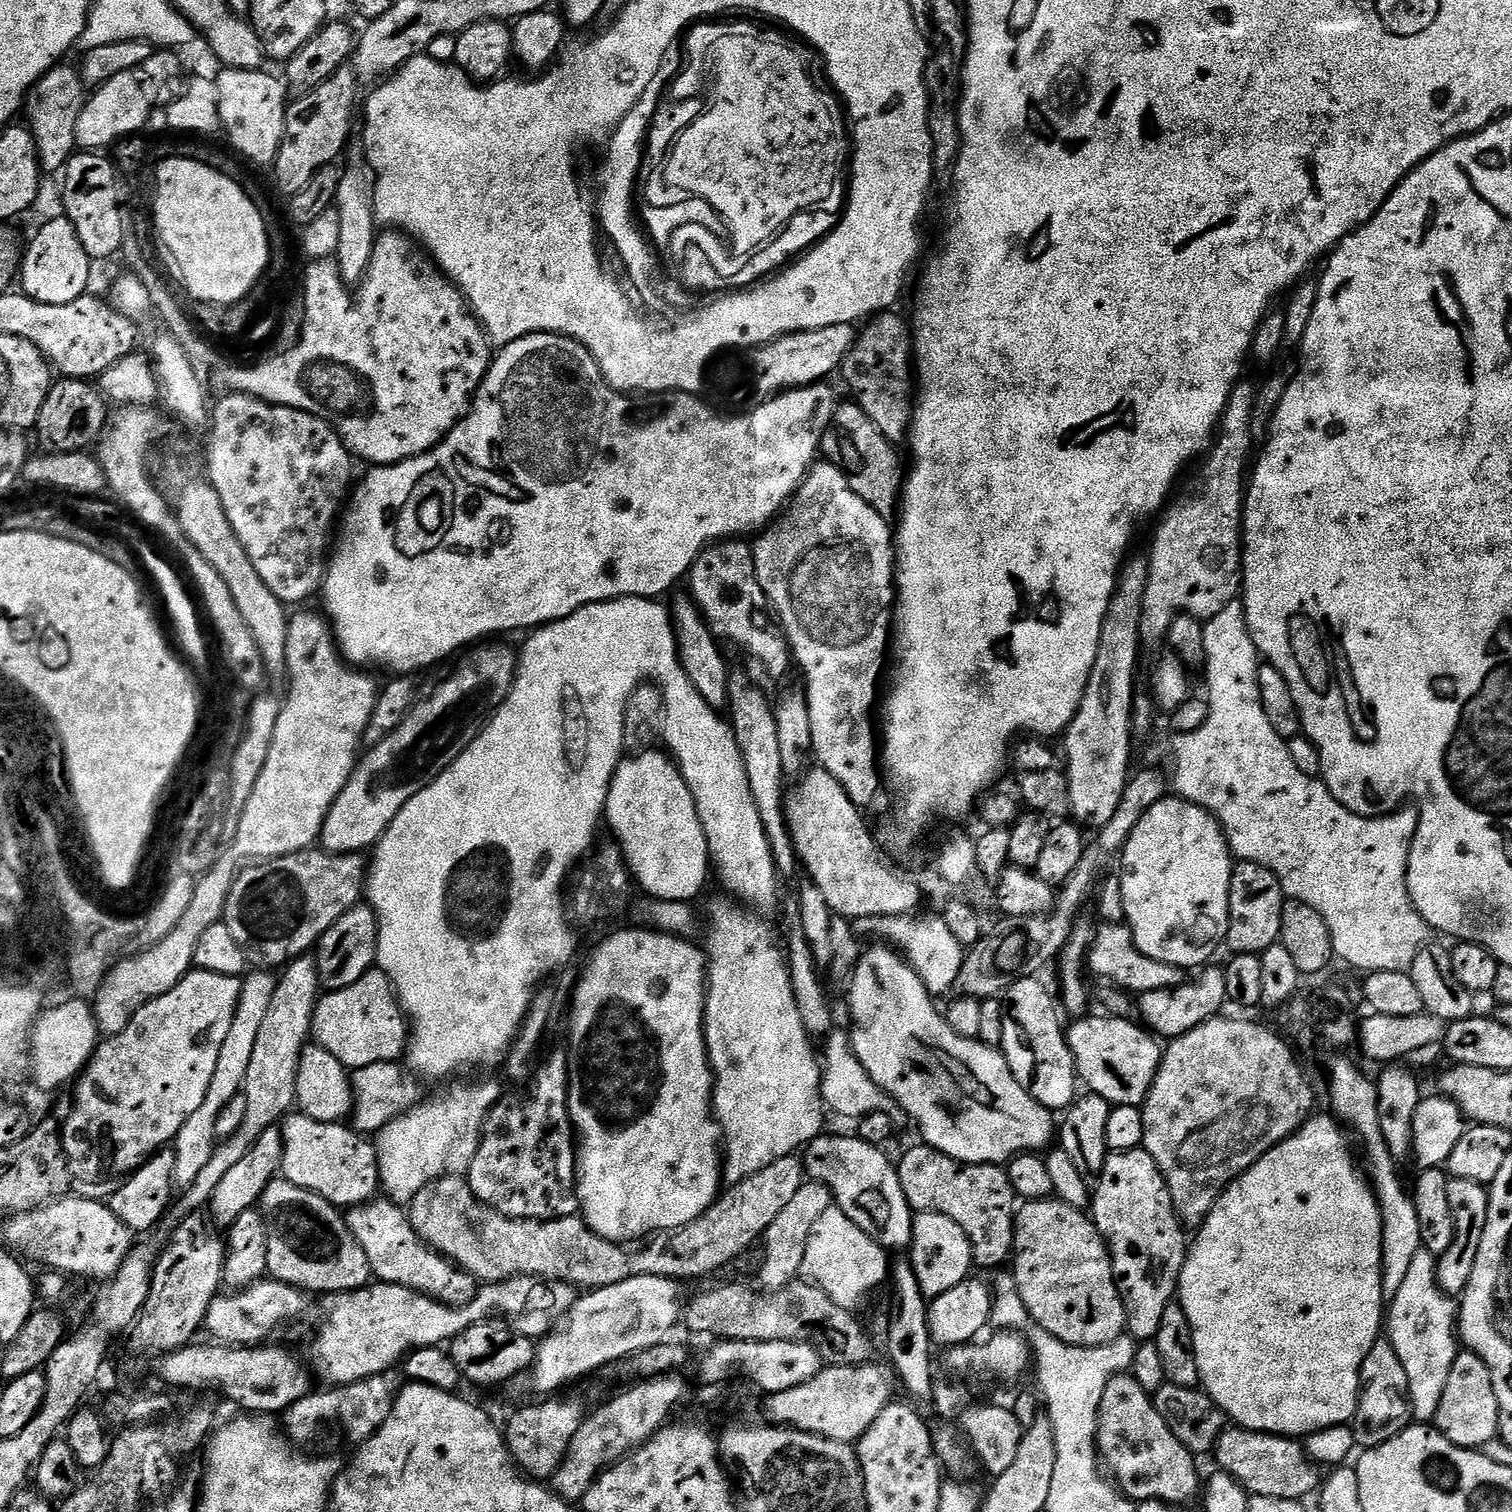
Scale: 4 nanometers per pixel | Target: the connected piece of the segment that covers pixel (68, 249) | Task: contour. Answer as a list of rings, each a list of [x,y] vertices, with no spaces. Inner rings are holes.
[[[57,216],[57,220],[46,221],[37,230],[36,237],[26,244],[18,273],[18,284],[24,295],[50,306],[62,306],[85,295],[89,291],[88,279],[91,278],[94,268],[86,250],[82,250],[82,242],[78,242],[78,230],[74,230],[67,216]]]

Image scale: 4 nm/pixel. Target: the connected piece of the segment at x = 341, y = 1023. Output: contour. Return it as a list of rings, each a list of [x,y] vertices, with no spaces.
[[[370,971],[362,978],[358,978],[354,986],[346,986],[337,992],[325,991],[316,1001],[316,1013],[312,1019],[312,1036],[315,1043],[330,1050],[330,1054],[334,1054],[334,1058],[338,1058],[338,1062],[342,1062],[349,1070],[374,1066],[374,1062],[390,1064],[399,1061],[405,1055],[409,1035],[410,1025],[404,1009],[396,999],[396,989],[392,987],[385,972]]]

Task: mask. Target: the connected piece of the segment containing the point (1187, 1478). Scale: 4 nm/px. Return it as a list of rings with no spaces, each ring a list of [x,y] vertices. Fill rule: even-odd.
[[[1121,1374],[1106,1382],[1106,1390],[1102,1394],[1102,1406],[1098,1410],[1098,1426],[1096,1427],[1096,1446],[1098,1455],[1117,1488],[1133,1502],[1142,1500],[1161,1500],[1167,1504],[1183,1506],[1187,1500],[1197,1499],[1202,1488],[1200,1472],[1196,1469],[1197,1457],[1178,1438],[1174,1438],[1174,1430],[1166,1426],[1162,1414],[1158,1414],[1156,1401],[1130,1374]]]

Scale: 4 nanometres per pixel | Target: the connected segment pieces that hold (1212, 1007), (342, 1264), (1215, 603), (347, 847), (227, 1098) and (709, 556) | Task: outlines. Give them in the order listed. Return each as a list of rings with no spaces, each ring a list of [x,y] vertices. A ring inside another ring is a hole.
[[[1205,967],[1199,973],[1201,976],[1197,980],[1189,979],[1177,988],[1139,993],[1138,1012],[1140,1008],[1141,1017],[1139,1016],[1139,1019],[1142,1021],[1143,1027],[1157,1037],[1171,1042],[1177,1040],[1180,1036],[1190,1034],[1190,1030],[1194,1030],[1198,1026],[1205,1024],[1206,1021],[1214,1020],[1221,1015],[1225,1011],[1224,1004],[1226,1005],[1228,1000],[1226,978],[1224,977],[1223,967],[1212,967]]]
[[[277,1178],[271,1180],[266,1186],[266,1190],[260,1195],[258,1208],[263,1212],[265,1221],[273,1229],[281,1228],[282,1231],[288,1232],[288,1248],[292,1251],[284,1268],[273,1267],[271,1269],[271,1279],[281,1280],[283,1284],[290,1284],[308,1294],[313,1294],[312,1292],[320,1292],[319,1294],[355,1292],[358,1288],[368,1287],[373,1279],[373,1274],[370,1262],[366,1258],[366,1250],[362,1250],[362,1246],[358,1246],[354,1234],[350,1234],[347,1219],[336,1205],[302,1186],[294,1186],[294,1182]]]
[[[1247,382],[1237,384],[1236,389],[1232,391],[1232,397],[1229,398],[1228,405],[1220,421],[1218,435],[1215,437],[1212,447],[1208,449],[1206,455],[1203,457],[1202,463],[1204,463],[1204,465],[1189,478],[1188,485],[1184,488],[1184,493],[1182,493],[1180,497],[1177,495],[1175,499],[1163,509],[1162,515],[1159,517],[1159,520],[1161,519],[1160,525],[1156,528],[1156,537],[1152,540],[1152,556],[1150,555],[1150,559],[1148,560],[1148,581],[1144,587],[1144,613],[1140,619],[1140,635],[1145,641],[1163,641],[1165,637],[1167,637],[1170,626],[1174,622],[1176,616],[1195,616],[1197,620],[1206,622],[1210,618],[1214,618],[1214,614],[1219,614],[1221,610],[1226,610],[1226,606],[1230,606],[1230,602],[1234,602],[1241,595],[1242,521],[1244,518],[1244,497],[1246,495],[1246,473],[1250,468],[1250,458],[1248,462],[1248,455],[1254,452],[1254,445],[1251,440],[1250,420],[1256,394],[1257,389],[1253,387],[1253,385],[1250,386]]]
[[[500,644],[479,648],[472,650],[477,652],[469,651],[460,669],[445,684],[438,685],[424,701],[421,699],[391,734],[359,757],[348,784],[324,819],[318,841],[323,851],[364,854],[375,849],[398,810],[402,810],[414,794],[434,783],[436,777],[468,749],[470,742],[478,738],[490,719],[488,704],[498,709],[510,694],[518,663],[517,653]]]
[[[264,970],[259,971],[256,973],[253,971],[243,977],[234,1022],[230,1022],[230,1034],[226,1034],[226,1042],[222,1042],[222,1050],[218,1054],[218,1067],[214,1070],[210,1090],[206,1090],[206,1102],[202,1102],[202,1106],[198,1106],[194,1114],[190,1114],[186,1126],[182,1126],[182,1130],[176,1135],[174,1141],[176,1166],[172,1172],[172,1179],[177,1189],[189,1188],[194,1178],[202,1174],[206,1162],[210,1162],[218,1143],[216,1127],[220,1124],[220,1115],[235,1096],[237,1099],[241,1095],[246,1082],[246,1070],[250,1066],[250,1057],[254,1054],[254,1041],[258,1039],[258,1030],[262,1026],[262,1021],[266,1019],[266,1010],[270,1010],[270,1002],[274,998],[274,990],[278,983],[275,975]]]
[[[733,538],[705,547],[700,557],[692,563],[691,580],[691,599],[696,601],[696,607],[717,641],[741,648],[772,676],[787,674],[790,649],[779,623],[770,611],[768,596],[756,577],[751,543]]]

